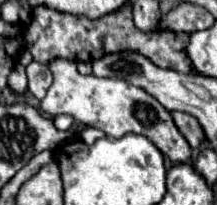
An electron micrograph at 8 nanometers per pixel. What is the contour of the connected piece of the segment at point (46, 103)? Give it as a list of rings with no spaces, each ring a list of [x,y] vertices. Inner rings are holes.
[[[53,59],[49,63],[53,82],[47,95],[40,101],[39,109],[45,115],[73,115],[83,125],[101,129],[107,137],[123,137],[125,133],[139,133],[149,137],[157,149],[169,157],[173,163],[185,163],[191,157],[191,147],[181,131],[175,127],[173,117],[157,99],[153,99],[145,89],[133,87],[123,79],[101,79],[95,75],[81,75],[75,61]]]

